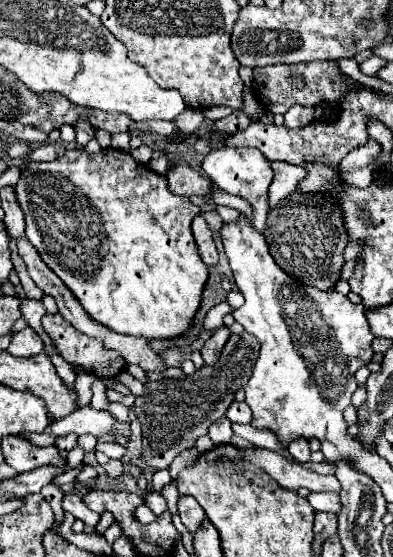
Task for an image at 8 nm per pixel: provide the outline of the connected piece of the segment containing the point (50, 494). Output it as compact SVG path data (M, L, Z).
M48 484L41 489L40 492L47 502L51 502L51 508L54 512L55 522L54 525L60 525L63 522L62 499L64 495L59 490L59 486L55 484Z

